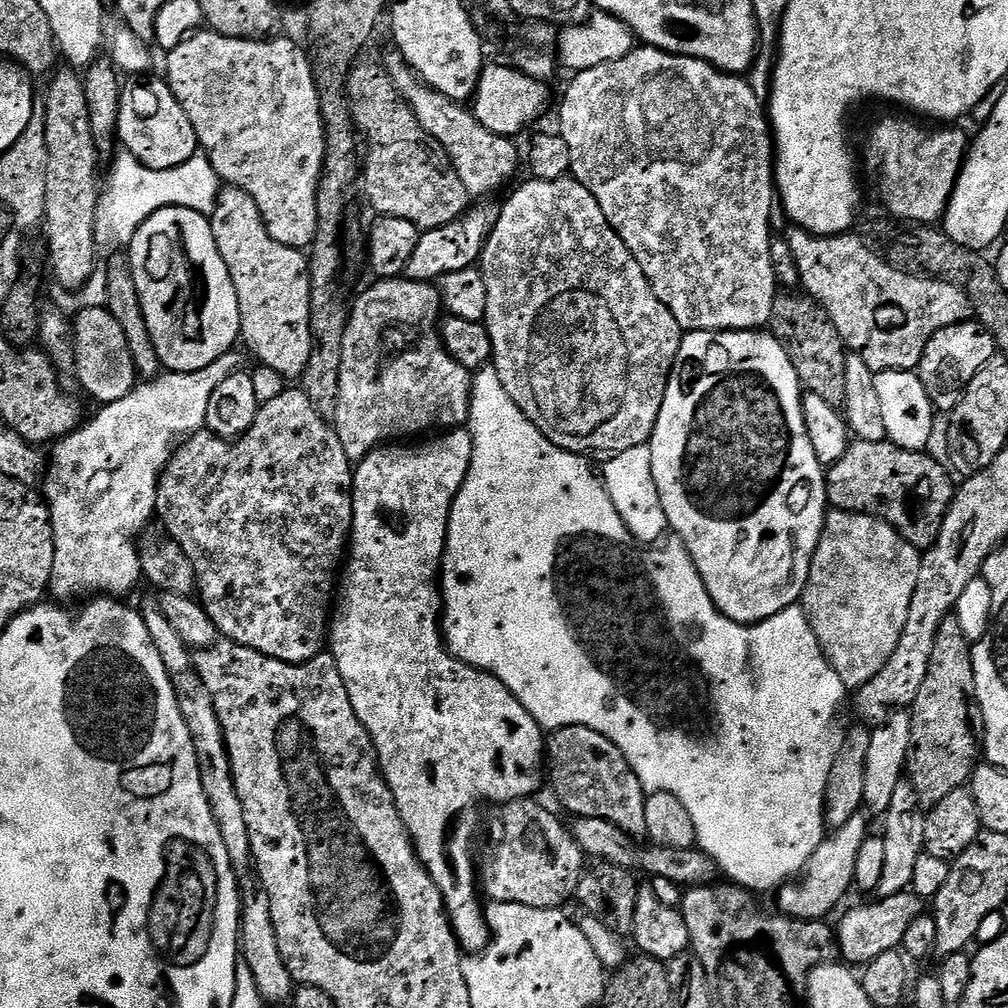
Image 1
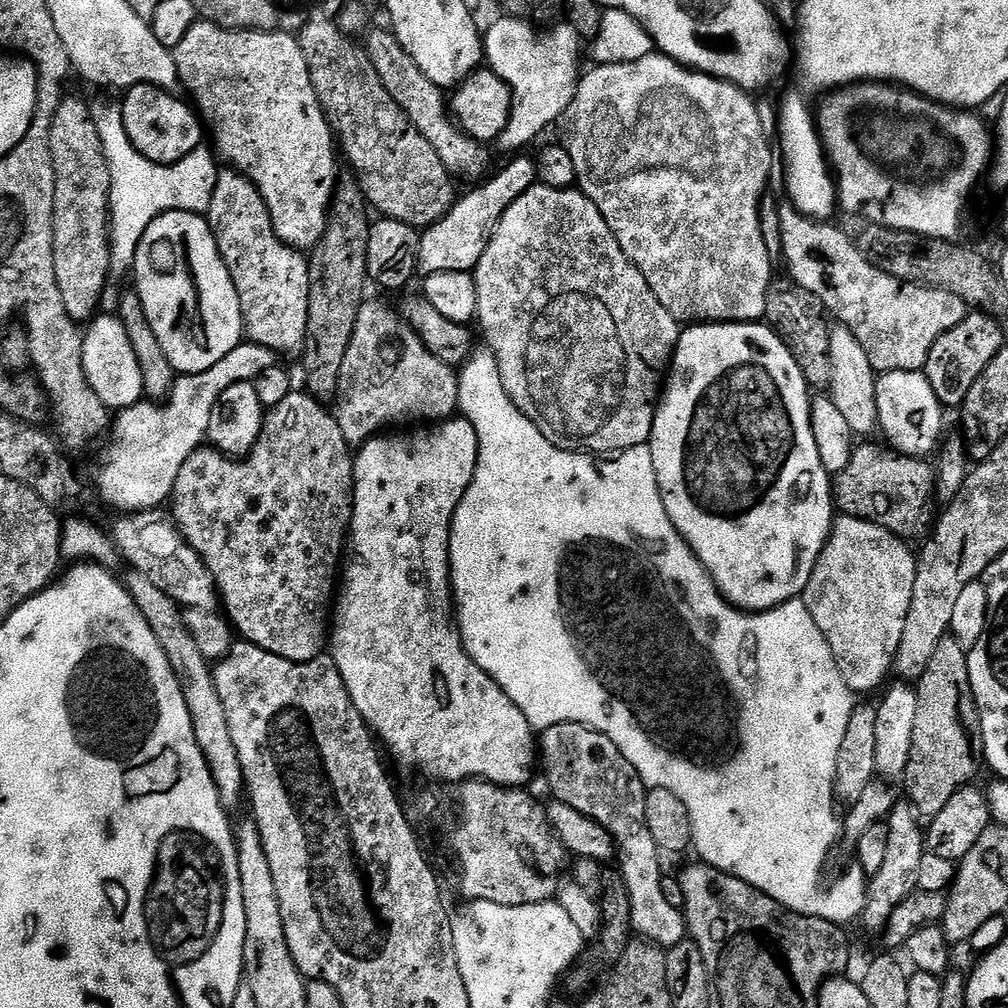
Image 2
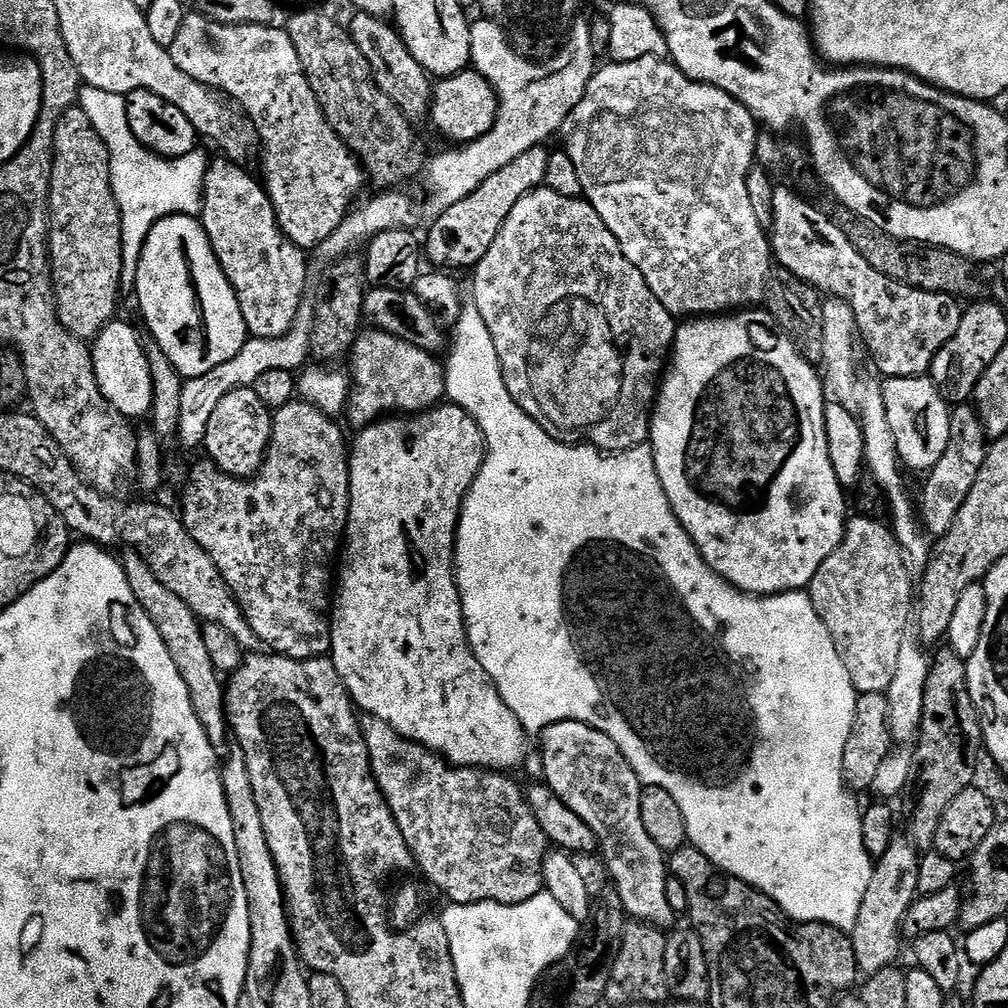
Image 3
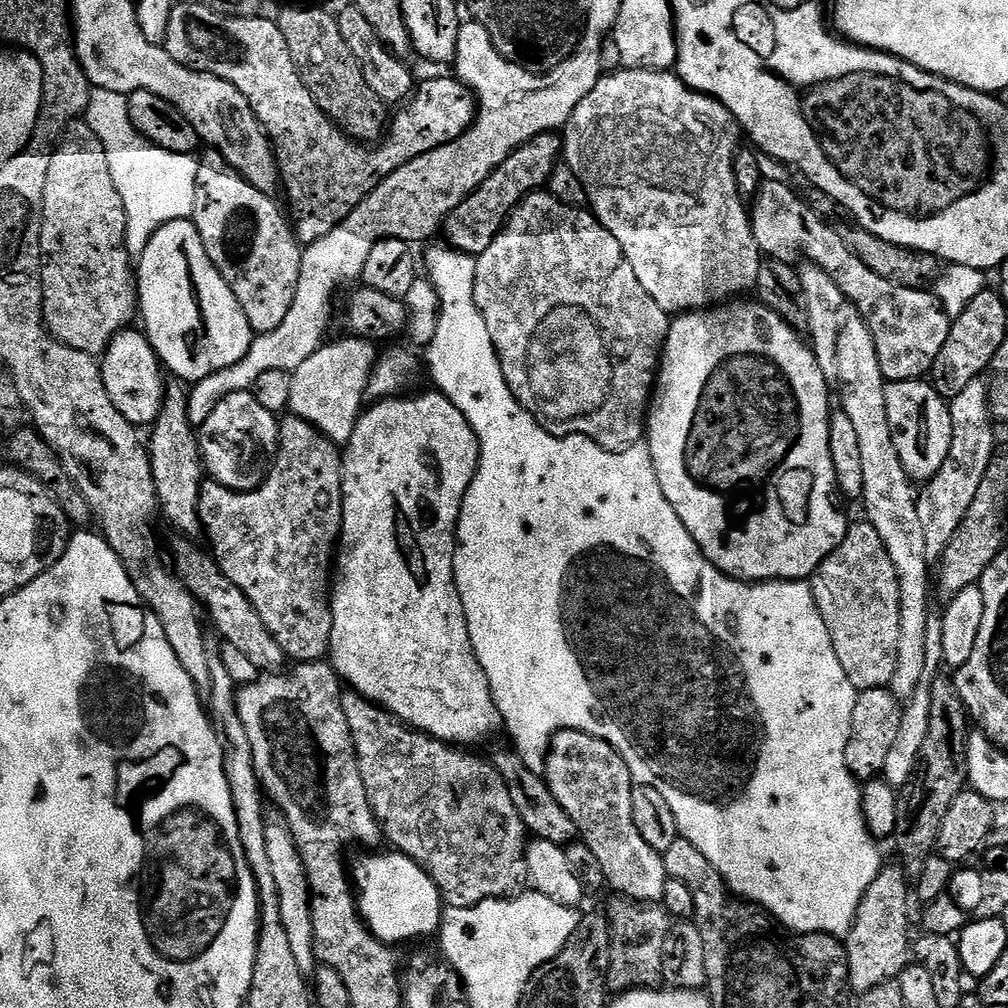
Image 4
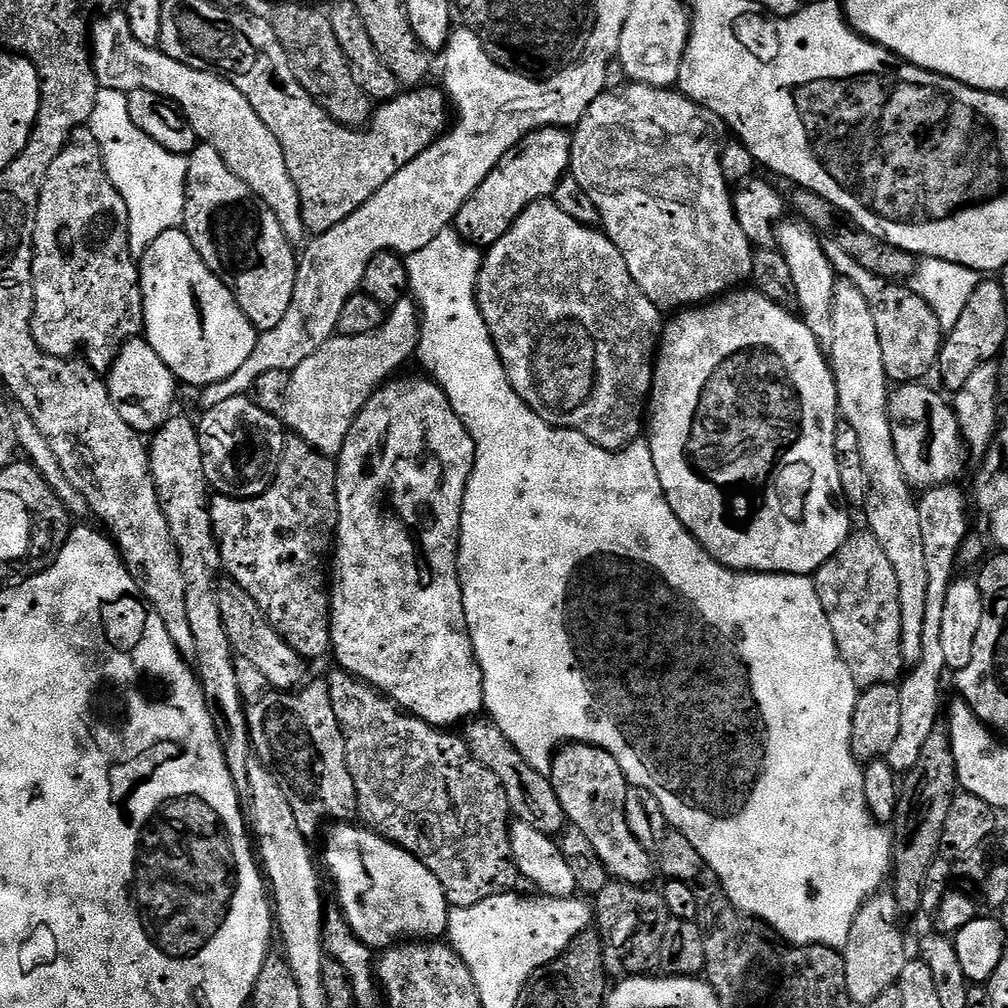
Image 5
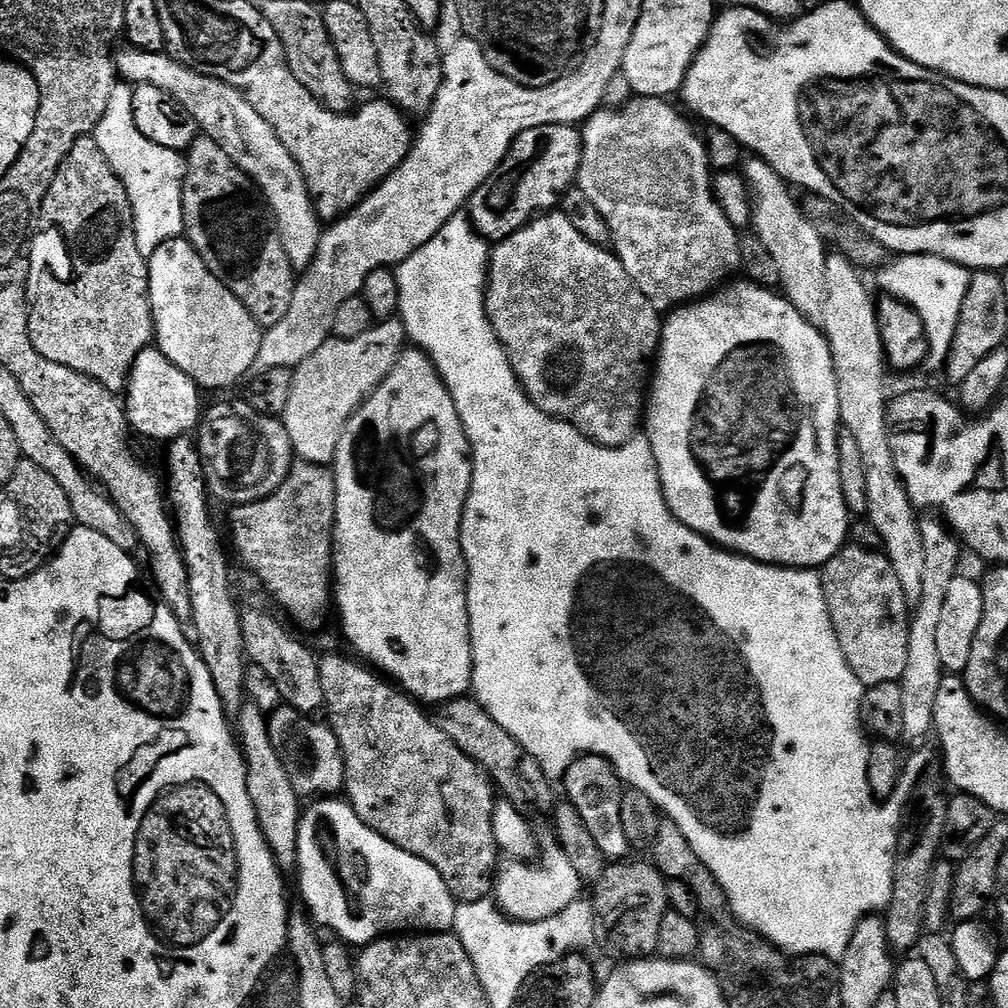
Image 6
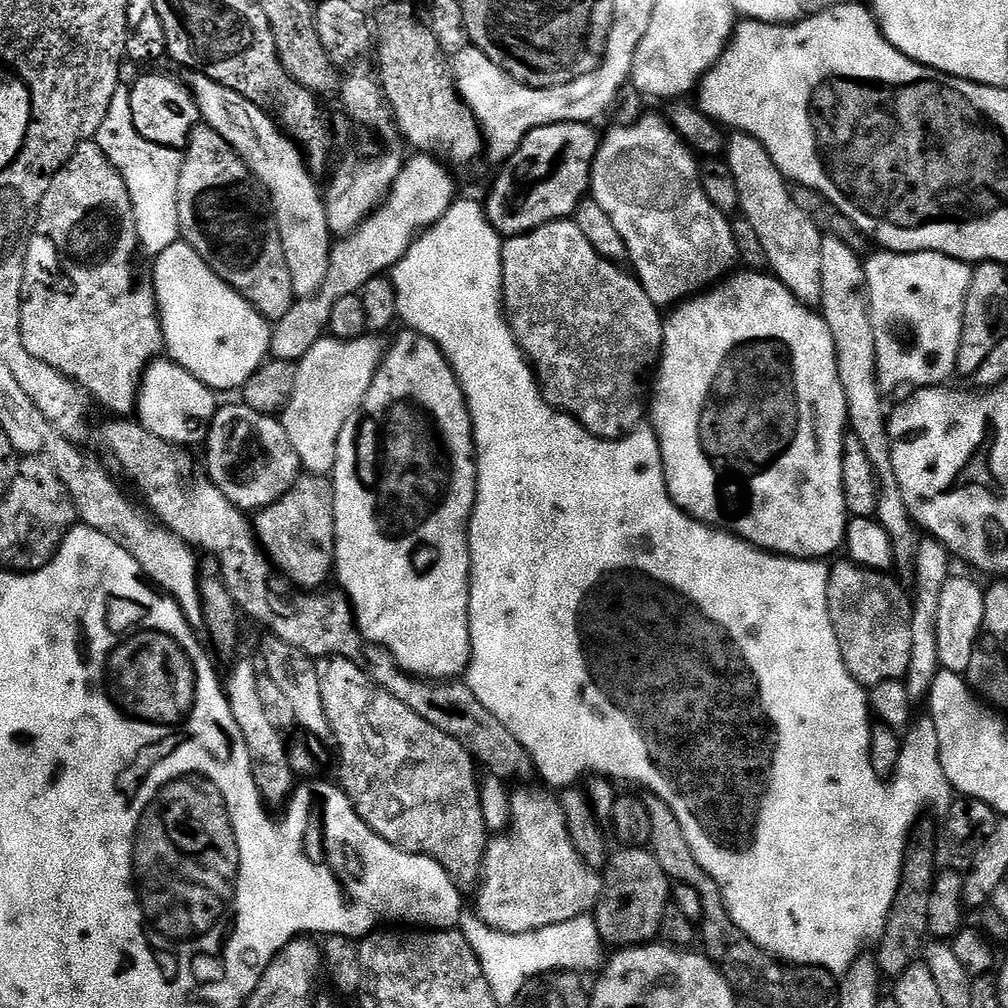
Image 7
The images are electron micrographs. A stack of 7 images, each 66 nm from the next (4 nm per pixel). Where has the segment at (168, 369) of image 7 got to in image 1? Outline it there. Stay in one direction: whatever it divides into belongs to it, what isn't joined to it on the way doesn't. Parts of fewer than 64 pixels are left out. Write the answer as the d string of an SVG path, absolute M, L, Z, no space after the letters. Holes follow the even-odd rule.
M107 307L83 309L75 315L74 347L74 376L80 379L81 386L97 400L97 405L118 402L118 398L126 398L126 394L130 394L136 387L138 377L130 358L130 346L126 346L126 334L122 334L122 326L114 322Z

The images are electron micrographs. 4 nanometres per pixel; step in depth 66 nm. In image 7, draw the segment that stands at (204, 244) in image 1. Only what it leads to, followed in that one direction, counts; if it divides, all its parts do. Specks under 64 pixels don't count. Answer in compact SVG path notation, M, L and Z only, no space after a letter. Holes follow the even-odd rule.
M178 242L174 246L166 246L166 250L162 250L162 254L155 257L154 264L156 264L156 276L154 275L156 307L160 313L160 325L164 331L164 347L167 355L175 360L178 366L182 366L190 374L194 374L194 378L198 378L198 382L202 382L207 388L213 389L217 393L223 394L223 392L230 391L231 388L236 388L236 390L243 389L245 382L250 378L250 374L257 372L260 365L265 363L266 357L269 355L272 347L272 328L270 327L269 321L265 320L264 317L252 307L250 302L246 302L246 298L242 298L236 293L225 280L218 278L218 274L214 274L212 267L188 244Z

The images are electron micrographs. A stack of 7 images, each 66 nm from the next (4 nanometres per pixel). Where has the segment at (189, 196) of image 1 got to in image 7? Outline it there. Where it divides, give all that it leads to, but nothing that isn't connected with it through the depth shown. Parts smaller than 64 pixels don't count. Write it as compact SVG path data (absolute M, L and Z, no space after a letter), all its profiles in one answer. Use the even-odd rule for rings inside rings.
M124 86L116 89L110 110L106 110L106 122L102 122L94 139L106 158L110 158L112 165L122 174L126 190L130 190L130 202L134 206L139 247L143 255L145 252L149 258L160 256L166 246L174 246L181 239L178 222L178 178L184 161L181 149L146 142L146 138L134 130L130 94Z

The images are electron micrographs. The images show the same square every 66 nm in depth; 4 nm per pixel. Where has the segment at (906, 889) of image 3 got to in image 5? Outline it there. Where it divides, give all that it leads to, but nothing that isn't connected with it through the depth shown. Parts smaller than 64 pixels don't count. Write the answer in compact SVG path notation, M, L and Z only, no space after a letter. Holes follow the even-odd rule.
M888 890L877 892L858 910L850 926L850 938L846 938L842 949L846 962L846 990L853 1005L866 1006L874 1002L882 990L899 985L902 970L910 959L900 919L902 913L898 902Z

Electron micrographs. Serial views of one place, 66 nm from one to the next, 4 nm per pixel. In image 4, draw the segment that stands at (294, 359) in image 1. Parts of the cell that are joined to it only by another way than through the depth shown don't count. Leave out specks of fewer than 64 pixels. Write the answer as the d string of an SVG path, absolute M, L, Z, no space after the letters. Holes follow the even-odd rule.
M211 150L205 153L205 156L199 157L194 210L190 217L192 225L202 238L202 246L206 246L210 262L214 262L230 290L234 290L234 298L238 298L238 306L242 306L242 314L246 314L253 333L278 330L286 314L290 314L290 306L294 306L294 290L298 290L302 248L296 239L293 225L286 219L282 208L280 213L272 196L262 194L262 190L250 186L250 182L246 182L233 168L229 168L220 153Z

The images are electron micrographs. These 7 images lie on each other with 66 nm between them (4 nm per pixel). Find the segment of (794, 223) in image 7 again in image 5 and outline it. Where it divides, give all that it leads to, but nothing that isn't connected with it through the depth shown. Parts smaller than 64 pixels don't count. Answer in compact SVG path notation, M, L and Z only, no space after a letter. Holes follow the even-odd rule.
M803 222L788 223L781 223L775 229L774 244L790 265L790 275L794 277L798 315L821 345L831 345L834 338L834 318L832 317L834 290L838 277L832 268L830 258L824 252L821 237Z

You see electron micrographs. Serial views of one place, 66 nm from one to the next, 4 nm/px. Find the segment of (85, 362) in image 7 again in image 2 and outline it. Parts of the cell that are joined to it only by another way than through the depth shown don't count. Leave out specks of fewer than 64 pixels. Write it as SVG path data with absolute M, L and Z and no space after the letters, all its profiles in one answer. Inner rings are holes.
M65 98L54 114L54 122L50 126L50 150L52 151L52 165L54 166L54 274L58 282L58 290L62 290L62 302L66 306L66 314L77 322L88 322L97 315L100 306L100 296L110 272L110 242L108 230L110 227L110 213L108 211L108 195L110 194L110 170L106 162L106 154L102 150L102 138L98 134L98 126L94 126L92 109L89 101L71 100Z

